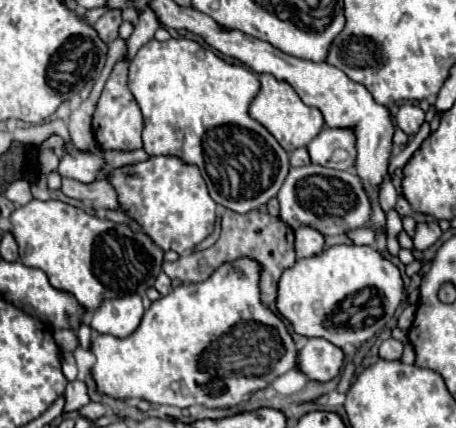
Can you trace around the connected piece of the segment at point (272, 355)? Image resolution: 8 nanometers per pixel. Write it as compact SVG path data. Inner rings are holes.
M239 258L233 264L223 264L199 284L181 284L167 296L155 300L137 330L127 338L99 334L91 342L91 352L97 364L91 368L91 376L99 394L107 394L115 400L141 398L151 404L189 408L195 404L207 408L229 408L249 398L251 392L269 386L277 376L295 368L297 348L285 322L259 302L259 264L249 258ZM223 336L223 364L219 342Z

